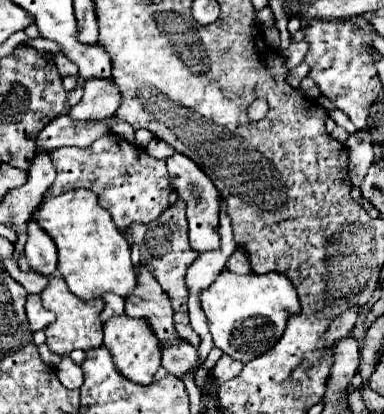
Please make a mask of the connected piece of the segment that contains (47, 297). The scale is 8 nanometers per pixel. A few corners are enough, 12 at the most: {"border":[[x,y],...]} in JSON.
{"border":[[50,277],[42,303],[56,313],[46,343],[56,355],[102,345],[102,299],[82,301]]}

